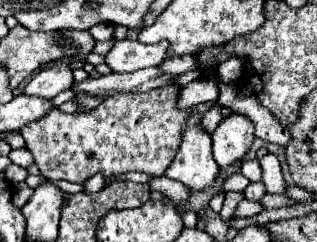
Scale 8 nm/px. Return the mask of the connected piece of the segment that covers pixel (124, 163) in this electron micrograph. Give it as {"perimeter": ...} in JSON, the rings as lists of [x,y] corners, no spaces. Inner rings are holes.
{"perimeter":[[[168,85],[148,93],[116,93],[106,97],[88,113],[68,115],[52,109],[44,119],[22,127],[20,133],[26,139],[28,151],[34,155],[34,163],[44,179],[84,183],[98,171],[102,171],[104,177],[128,171],[162,177],[180,147],[186,117],[190,113],[204,115],[204,111],[212,105],[204,103],[192,111],[180,111],[176,107],[178,95],[178,85]]]}

